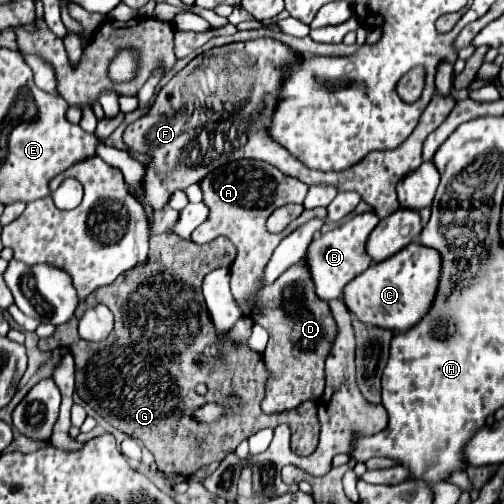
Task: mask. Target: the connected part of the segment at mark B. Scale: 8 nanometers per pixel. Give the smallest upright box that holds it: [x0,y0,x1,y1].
[307,212,379,300]

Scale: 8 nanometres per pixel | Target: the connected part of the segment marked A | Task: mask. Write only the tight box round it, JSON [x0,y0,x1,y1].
[191,160,327,302]

